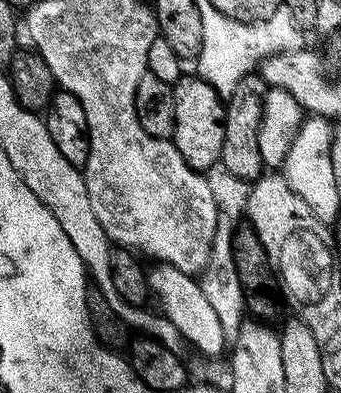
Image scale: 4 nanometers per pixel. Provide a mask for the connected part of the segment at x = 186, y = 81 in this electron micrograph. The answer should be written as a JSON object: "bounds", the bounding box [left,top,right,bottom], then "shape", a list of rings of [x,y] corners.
{"bounds":[173,74,227,173],"shape":[[[184,74],[173,85],[175,89],[175,134],[173,143],[181,158],[195,171],[206,173],[220,163],[219,155],[225,142],[225,118],[227,109],[224,97],[209,82],[197,74]]]}

